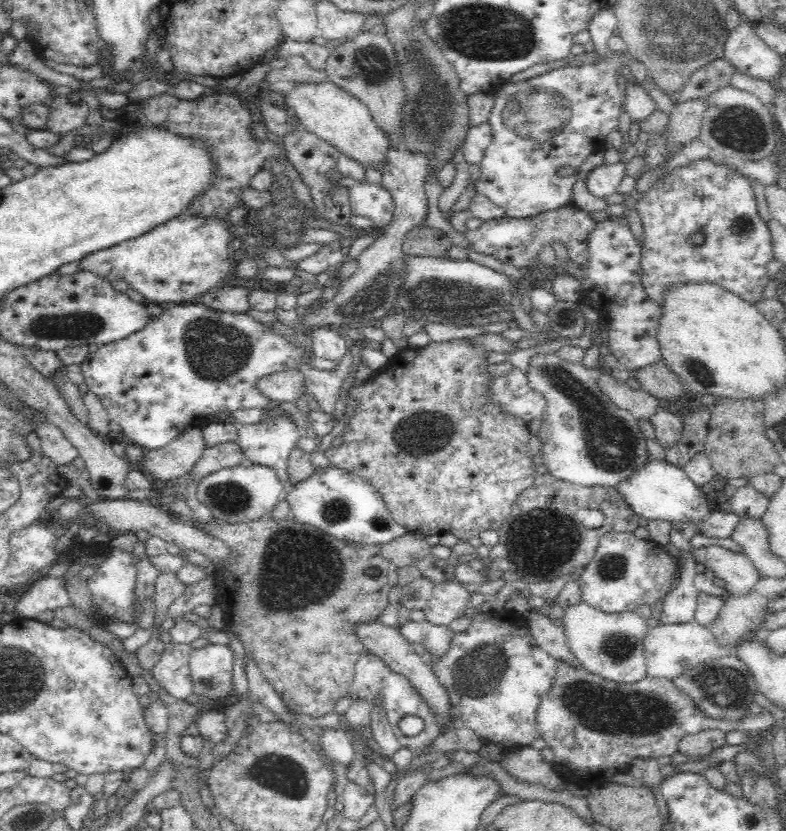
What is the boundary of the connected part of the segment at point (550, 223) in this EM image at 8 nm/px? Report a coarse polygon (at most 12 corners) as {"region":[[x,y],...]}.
{"region":[[569,204],[465,232],[467,252],[529,268],[562,242],[577,266],[596,223]]}

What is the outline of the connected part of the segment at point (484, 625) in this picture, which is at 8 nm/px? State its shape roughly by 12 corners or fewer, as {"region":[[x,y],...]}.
{"region":[[514,610],[427,663],[460,726],[530,746],[555,658]]}

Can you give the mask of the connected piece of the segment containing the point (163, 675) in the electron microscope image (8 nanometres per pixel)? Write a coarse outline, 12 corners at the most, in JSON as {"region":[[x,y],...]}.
{"region":[[165,644],[150,669],[178,700],[191,696],[189,644]]}

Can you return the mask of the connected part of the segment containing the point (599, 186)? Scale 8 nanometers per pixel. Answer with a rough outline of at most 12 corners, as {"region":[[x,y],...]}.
{"region":[[622,160],[594,167],[588,190],[598,198],[617,192],[625,176]]}

